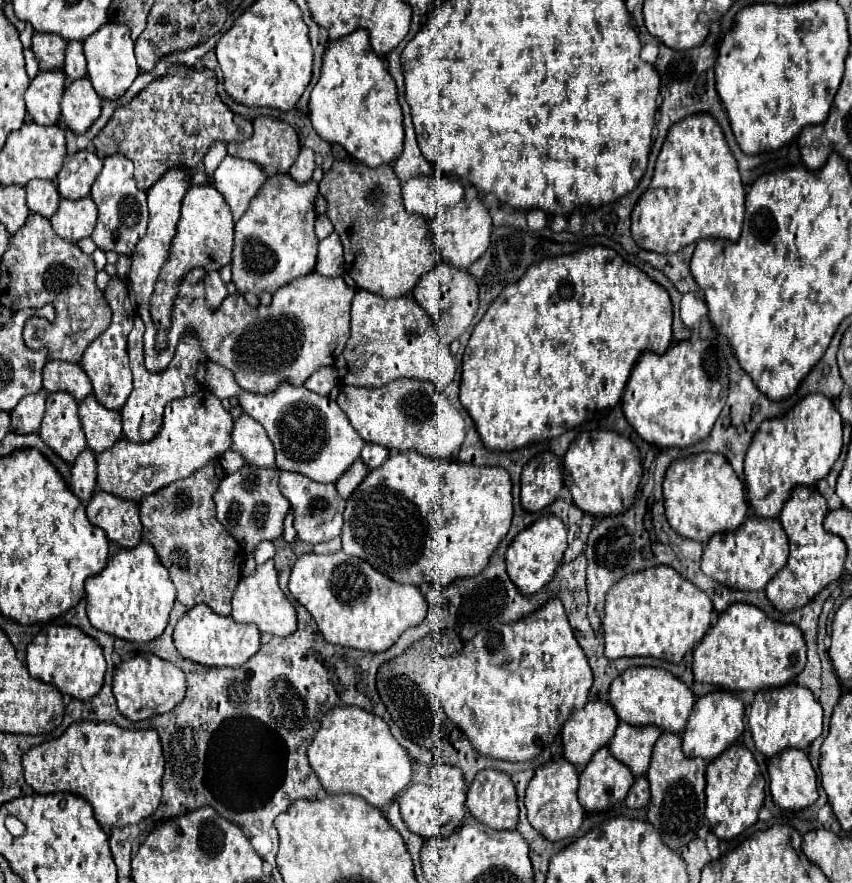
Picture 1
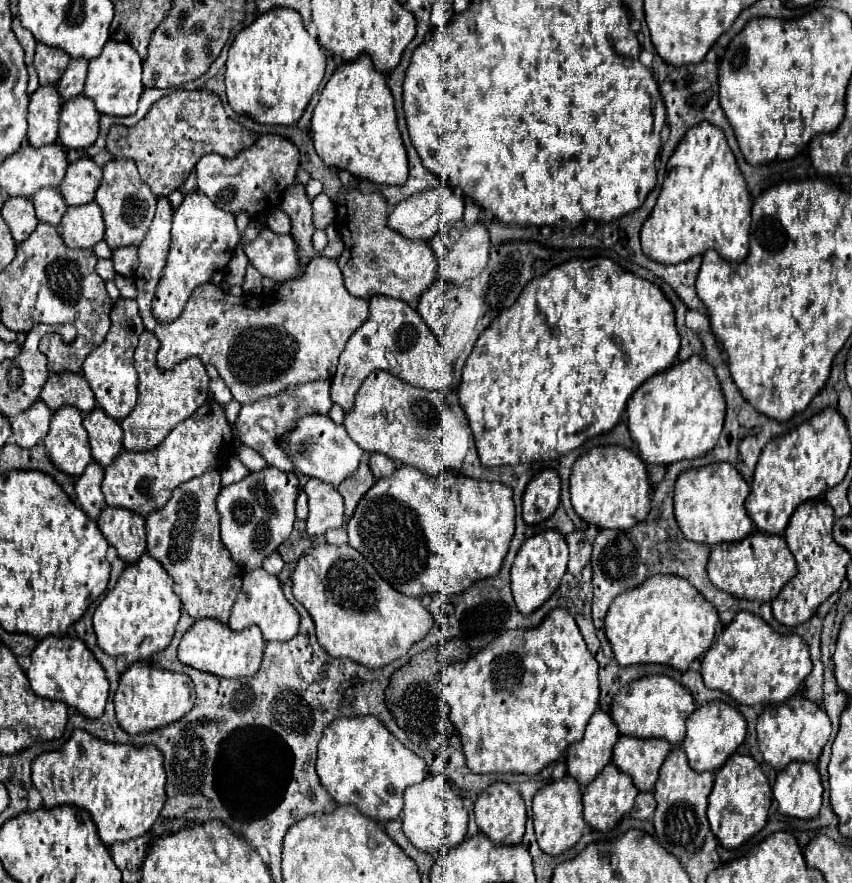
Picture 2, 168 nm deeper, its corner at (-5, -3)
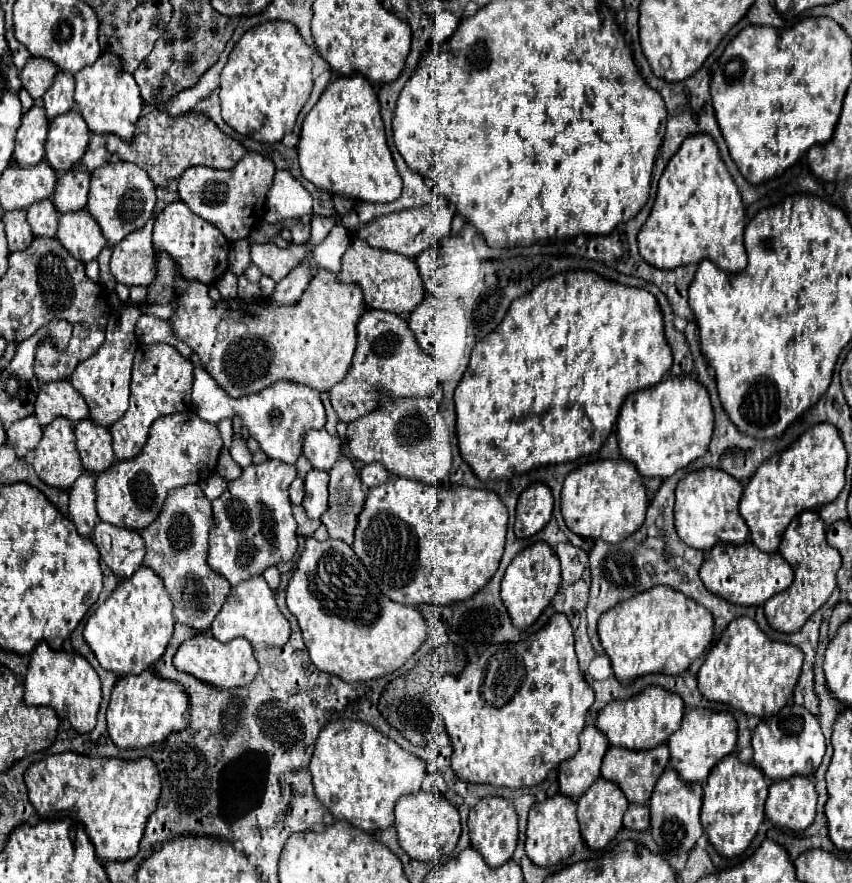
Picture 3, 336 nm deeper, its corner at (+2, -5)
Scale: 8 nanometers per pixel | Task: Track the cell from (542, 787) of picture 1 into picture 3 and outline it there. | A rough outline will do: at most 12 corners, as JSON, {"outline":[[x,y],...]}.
{"outline":[[563,794],[529,812],[525,852],[541,866],[581,842],[575,802]]}

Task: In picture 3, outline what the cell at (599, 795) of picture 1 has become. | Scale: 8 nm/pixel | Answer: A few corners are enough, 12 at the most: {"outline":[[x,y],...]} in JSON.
{"outline":[[599,778],[579,800],[577,820],[591,850],[623,826],[629,802]]}

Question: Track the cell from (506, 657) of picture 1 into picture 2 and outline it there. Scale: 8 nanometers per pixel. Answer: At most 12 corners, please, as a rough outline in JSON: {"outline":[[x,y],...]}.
{"outline":[[554,608],[438,678],[476,774],[536,774],[598,710]]}

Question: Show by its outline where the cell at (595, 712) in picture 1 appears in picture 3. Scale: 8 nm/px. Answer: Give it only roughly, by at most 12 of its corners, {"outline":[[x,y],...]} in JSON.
{"outline":[[595,726],[579,734],[579,750],[559,766],[559,792],[583,796],[599,778],[609,748]]}

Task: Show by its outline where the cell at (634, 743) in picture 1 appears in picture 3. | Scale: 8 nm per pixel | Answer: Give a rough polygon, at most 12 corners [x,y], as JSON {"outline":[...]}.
{"outline":[[611,746],[601,776],[629,802],[647,804],[669,764],[669,746]]}

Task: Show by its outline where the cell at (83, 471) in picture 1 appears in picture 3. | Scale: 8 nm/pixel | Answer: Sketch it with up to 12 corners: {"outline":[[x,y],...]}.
{"outline":[[83,472],[69,490],[69,514],[81,536],[99,522],[95,474]]}

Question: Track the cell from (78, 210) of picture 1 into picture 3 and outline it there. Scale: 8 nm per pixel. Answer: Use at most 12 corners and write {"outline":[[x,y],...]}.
{"outline":[[87,210],[59,218],[57,240],[83,264],[107,246]]}

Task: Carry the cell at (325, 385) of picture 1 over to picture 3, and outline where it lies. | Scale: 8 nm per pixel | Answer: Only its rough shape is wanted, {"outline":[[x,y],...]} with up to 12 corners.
{"outline":[[195,364],[195,412],[239,416],[269,458],[297,462],[325,428],[319,392],[277,382],[233,400]]}

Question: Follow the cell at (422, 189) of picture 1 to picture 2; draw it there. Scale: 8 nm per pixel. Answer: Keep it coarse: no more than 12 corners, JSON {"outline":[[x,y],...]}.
{"outline":[[438,186],[398,202],[390,228],[430,240],[464,214],[464,198]]}

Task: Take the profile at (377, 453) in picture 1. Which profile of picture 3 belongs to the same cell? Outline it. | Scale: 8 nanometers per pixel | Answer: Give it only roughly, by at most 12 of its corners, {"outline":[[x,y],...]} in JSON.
{"outline":[[367,464],[361,470],[361,482],[367,488],[381,486],[389,472],[381,464]]}

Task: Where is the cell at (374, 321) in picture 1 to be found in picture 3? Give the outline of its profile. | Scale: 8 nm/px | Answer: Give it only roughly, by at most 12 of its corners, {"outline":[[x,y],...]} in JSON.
{"outline":[[365,310],[345,378],[339,420],[383,400],[431,396],[431,358],[407,322]]}

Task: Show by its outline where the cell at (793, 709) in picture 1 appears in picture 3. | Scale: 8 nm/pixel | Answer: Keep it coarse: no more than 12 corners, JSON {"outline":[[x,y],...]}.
{"outline":[[797,704],[759,722],[753,764],[773,782],[815,774],[827,748]]}

